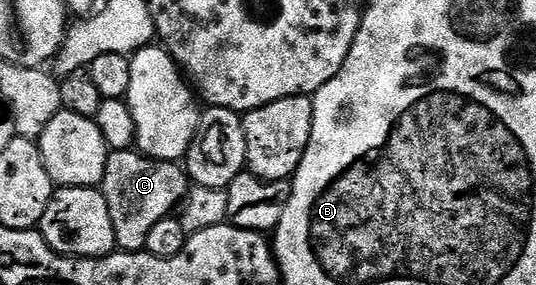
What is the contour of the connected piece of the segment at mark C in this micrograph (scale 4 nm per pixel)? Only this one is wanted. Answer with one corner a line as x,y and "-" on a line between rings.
134,148
117,149
107,154
101,192
113,219
116,246
124,253
146,250
149,230
172,216
189,192
189,178
182,164
158,161

